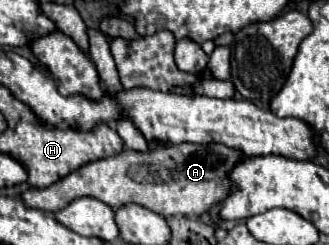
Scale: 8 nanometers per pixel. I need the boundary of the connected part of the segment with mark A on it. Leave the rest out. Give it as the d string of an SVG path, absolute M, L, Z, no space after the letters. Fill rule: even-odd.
M180 144L166 148L152 148L148 154L124 150L116 156L84 164L80 170L68 174L48 188L28 188L22 194L26 208L38 208L50 214L66 208L72 200L92 196L108 206L122 208L126 204L140 204L164 218L182 214L186 218L202 216L212 204L228 194L228 172L242 158L240 150L220 144Z

